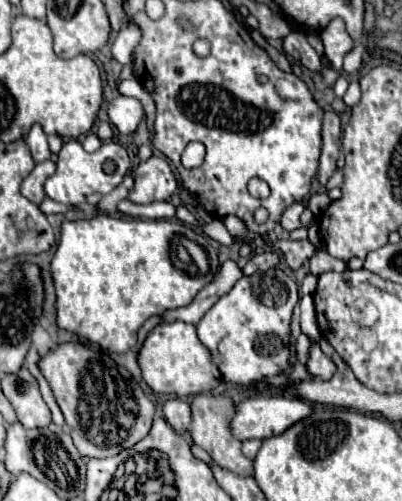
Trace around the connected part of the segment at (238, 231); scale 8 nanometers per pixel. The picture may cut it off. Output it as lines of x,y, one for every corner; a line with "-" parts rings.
227,217
227,219
225,219
225,227
227,227
227,231
229,231
233,237
241,237
241,235
247,233
243,221
239,221
237,217

